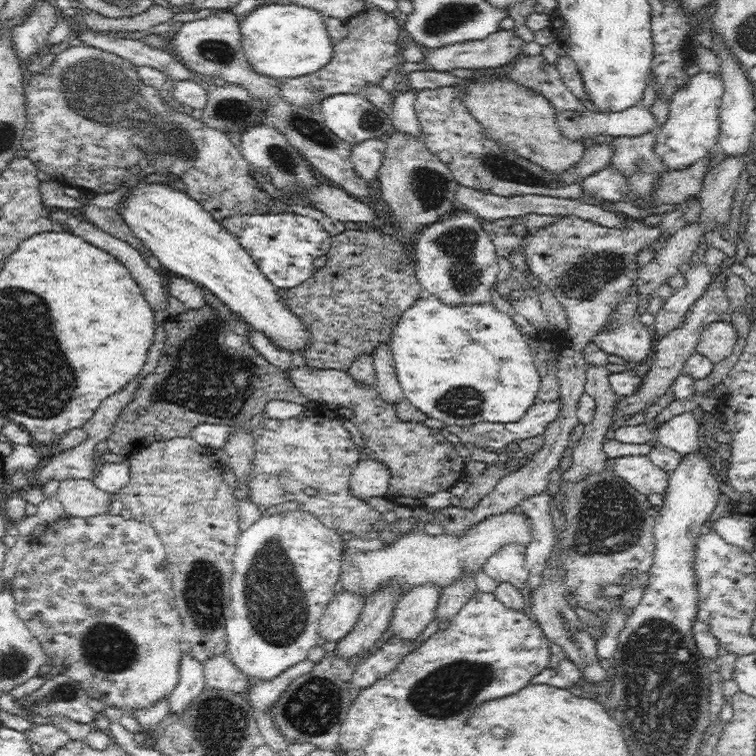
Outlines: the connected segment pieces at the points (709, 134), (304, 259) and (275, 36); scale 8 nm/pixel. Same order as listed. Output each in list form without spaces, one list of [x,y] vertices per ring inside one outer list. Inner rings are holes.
[[[699,72],[690,77],[687,84],[672,94],[666,122],[655,132],[655,153],[661,158],[666,173],[670,170],[684,170],[696,160],[705,158],[717,144],[720,134],[718,108],[724,92],[723,79],[711,72]]]
[[[285,209],[278,214],[234,214],[234,216],[228,216],[222,225],[244,247],[244,250],[256,261],[262,273],[278,289],[294,288],[308,280],[316,269],[314,260],[326,255],[331,247],[330,234],[320,222]]]
[[[298,3],[259,4],[240,19],[241,43],[254,71],[278,80],[309,75],[324,68],[332,58],[333,42],[325,26],[325,17]]]

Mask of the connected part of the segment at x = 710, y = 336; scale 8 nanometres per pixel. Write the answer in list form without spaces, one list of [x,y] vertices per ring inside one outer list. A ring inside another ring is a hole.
[[[721,320],[712,322],[702,333],[696,350],[716,364],[732,354],[737,333],[737,329],[731,322]]]

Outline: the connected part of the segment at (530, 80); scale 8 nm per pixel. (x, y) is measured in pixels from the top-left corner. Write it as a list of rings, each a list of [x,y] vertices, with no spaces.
[[[542,53],[534,56],[522,55],[517,58],[508,76],[521,86],[542,94],[557,112],[587,110],[584,104],[566,89],[555,64],[549,64]]]

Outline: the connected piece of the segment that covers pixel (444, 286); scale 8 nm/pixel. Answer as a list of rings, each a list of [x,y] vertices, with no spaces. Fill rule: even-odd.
[[[458,209],[456,212],[424,228],[413,247],[416,276],[422,290],[434,295],[446,306],[486,304],[499,272],[495,244],[481,227],[474,213]]]

